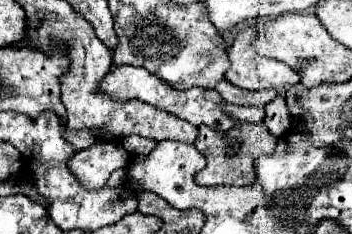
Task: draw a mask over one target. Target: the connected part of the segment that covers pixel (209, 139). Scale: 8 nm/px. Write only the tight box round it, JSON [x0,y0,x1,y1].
[195,122,277,186]

